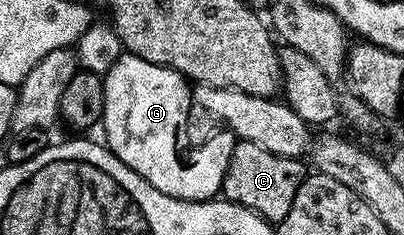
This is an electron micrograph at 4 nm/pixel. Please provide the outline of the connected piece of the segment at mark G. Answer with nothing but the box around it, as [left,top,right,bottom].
[102,52,237,201]

